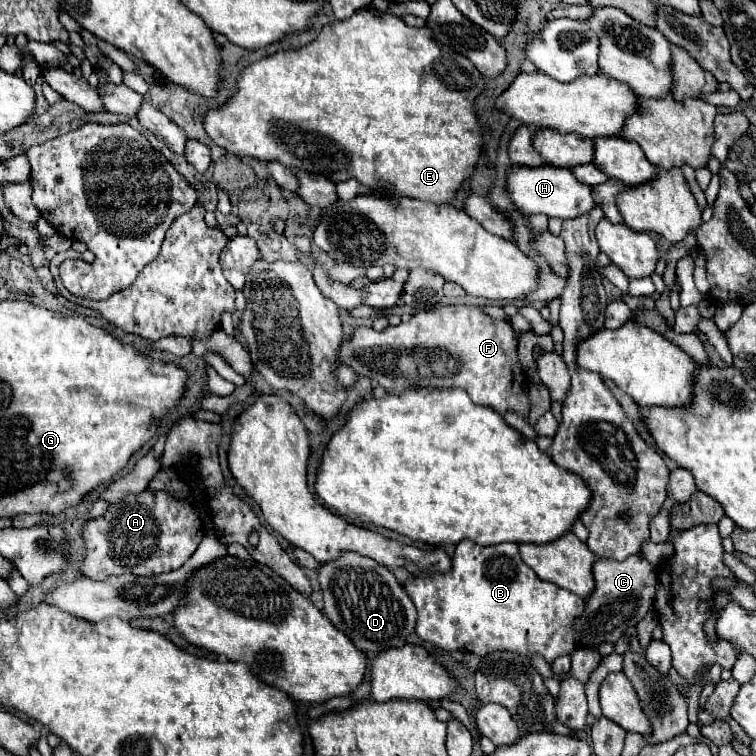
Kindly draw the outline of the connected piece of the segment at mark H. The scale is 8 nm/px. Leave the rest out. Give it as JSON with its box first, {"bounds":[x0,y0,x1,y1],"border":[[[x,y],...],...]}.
{"bounds":[507,166,597,220],"border":[[[541,166],[541,168],[517,168],[509,172],[507,178],[507,192],[511,200],[525,212],[525,216],[531,214],[547,214],[561,220],[577,218],[581,214],[589,214],[593,206],[597,206],[593,198],[593,188],[581,184],[571,170],[567,168],[553,168],[553,166]]]}

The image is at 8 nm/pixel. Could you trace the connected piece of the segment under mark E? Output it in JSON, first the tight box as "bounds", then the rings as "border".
{"bounds":[205,8,485,204],"border":[[[367,8],[357,10],[351,18],[341,20],[337,24],[325,26],[317,40],[307,44],[299,50],[281,50],[273,56],[267,56],[261,62],[255,62],[247,66],[237,82],[237,94],[219,110],[213,110],[205,116],[205,130],[215,140],[217,146],[225,148],[227,152],[233,152],[237,156],[253,156],[263,162],[277,160],[289,168],[313,172],[313,174],[325,174],[333,178],[331,182],[345,182],[349,178],[355,178],[359,184],[365,184],[367,188],[391,188],[395,186],[395,194],[385,194],[389,200],[401,200],[401,198],[415,198],[435,204],[447,204],[455,194],[459,192],[461,184],[475,172],[477,160],[483,146],[483,128],[475,114],[475,100],[485,90],[485,76],[465,58],[463,54],[457,54],[449,48],[441,48],[433,40],[433,32],[429,28],[411,28],[397,16],[375,16]]]}

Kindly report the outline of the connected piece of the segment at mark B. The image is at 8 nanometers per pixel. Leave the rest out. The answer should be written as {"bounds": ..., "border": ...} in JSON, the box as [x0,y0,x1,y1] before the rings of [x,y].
{"bounds":[405,542,585,664],"border":[[[461,542],[449,574],[411,578],[405,590],[417,608],[417,634],[445,650],[467,650],[479,656],[493,650],[539,654],[551,664],[557,656],[573,654],[581,646],[581,634],[573,628],[573,620],[583,614],[585,600],[555,584],[541,582],[521,560],[515,542],[495,546]]]}

